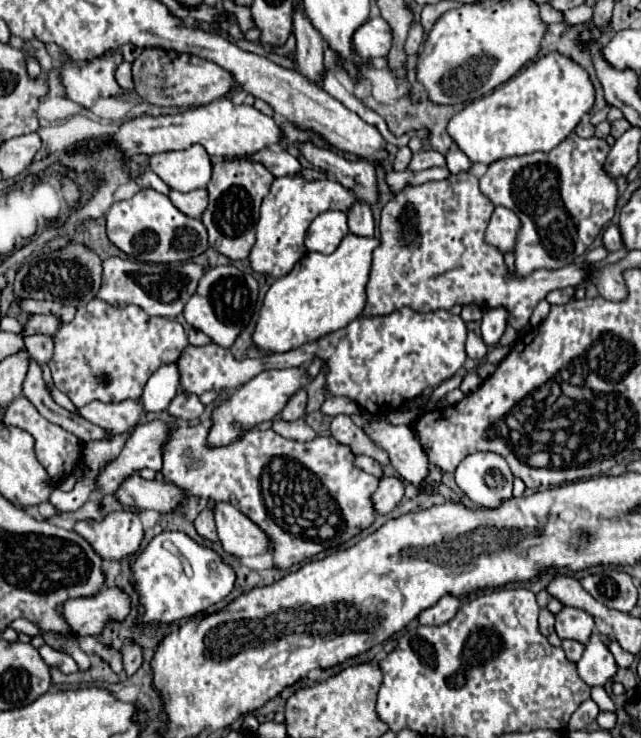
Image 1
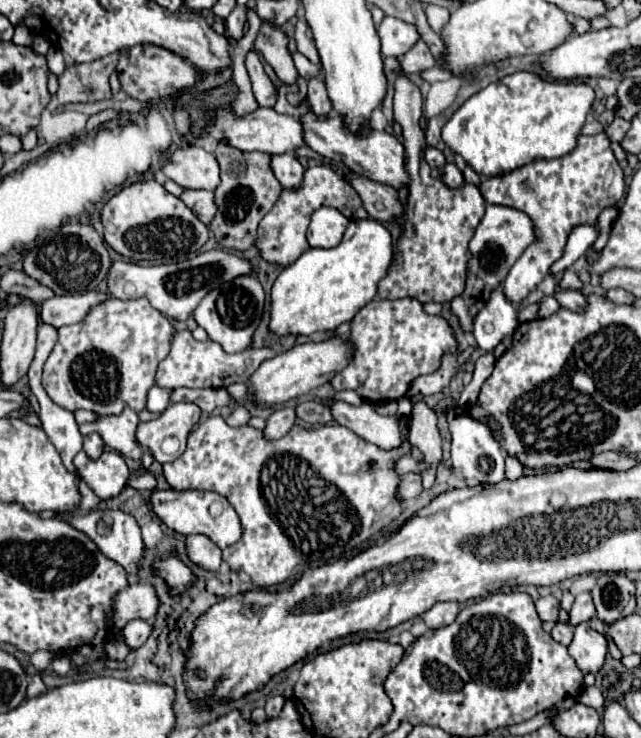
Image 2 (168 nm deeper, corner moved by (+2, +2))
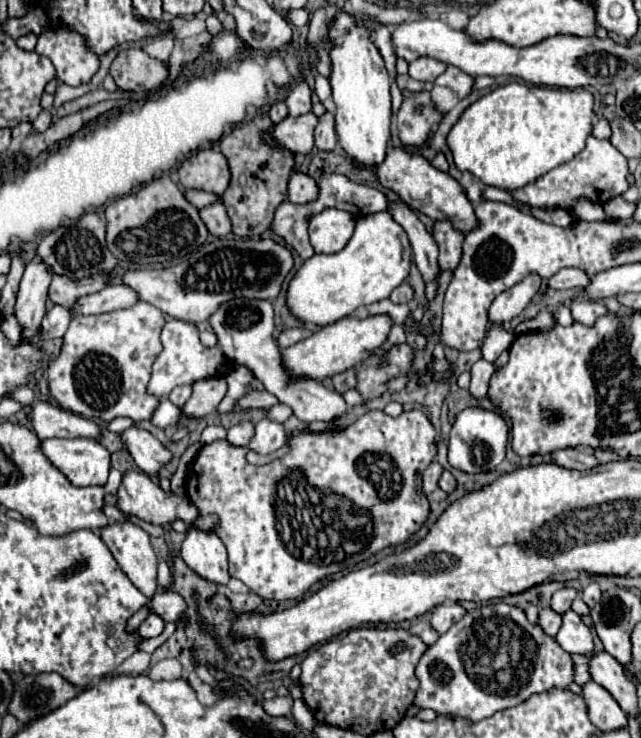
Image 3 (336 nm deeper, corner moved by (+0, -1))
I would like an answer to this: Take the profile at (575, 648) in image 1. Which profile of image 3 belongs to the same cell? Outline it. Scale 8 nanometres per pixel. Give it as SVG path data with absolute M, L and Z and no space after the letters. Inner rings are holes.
M545 607L545 609L541 609L541 613L539 613L539 625L541 625L541 629L549 635L549 637L555 637L557 633L559 633L559 627L561 627L561 615L557 615L555 611L551 611L549 607Z

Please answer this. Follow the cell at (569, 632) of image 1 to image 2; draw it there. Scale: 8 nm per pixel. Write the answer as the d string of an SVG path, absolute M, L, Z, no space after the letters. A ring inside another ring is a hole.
M583 592L579 596L575 596L573 608L571 608L571 624L579 624L579 622L587 622L591 616L595 616L595 606L591 600L589 592Z

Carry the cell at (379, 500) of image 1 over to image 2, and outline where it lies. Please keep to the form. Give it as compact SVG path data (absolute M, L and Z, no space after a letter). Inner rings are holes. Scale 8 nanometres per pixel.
M405 474L405 476L401 476L399 496L403 500L409 500L409 498L419 496L421 490L423 490L423 486L421 486L421 474Z

